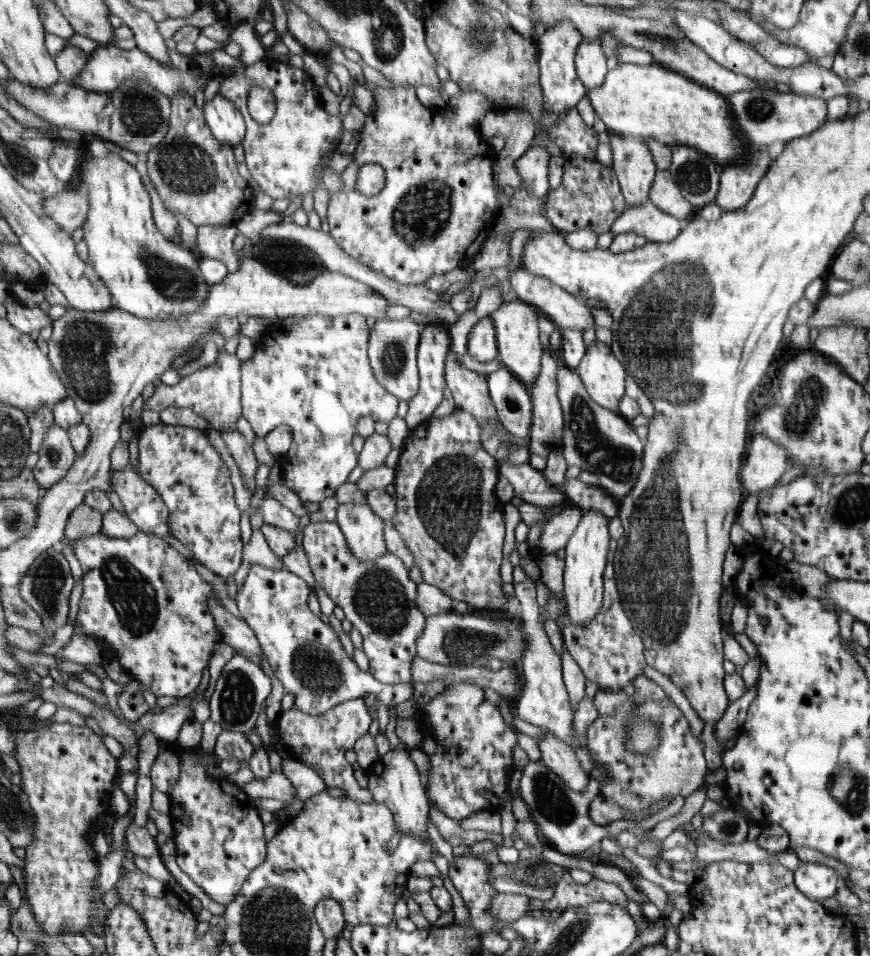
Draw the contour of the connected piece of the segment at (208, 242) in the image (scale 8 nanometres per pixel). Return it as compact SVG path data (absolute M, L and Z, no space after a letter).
M236 224L198 225L197 249L203 257L222 261L228 267L228 273L232 274L240 268L240 255L232 249L237 233Z

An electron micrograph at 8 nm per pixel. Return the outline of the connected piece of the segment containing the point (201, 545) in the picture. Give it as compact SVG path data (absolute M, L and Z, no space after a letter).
M157 425L145 426L138 434L138 474L161 494L169 508L170 532L174 538L192 552L197 563L220 578L234 576L242 562L240 540L240 510L234 504L234 490L230 482L230 470L220 454L208 444L206 436L190 426Z

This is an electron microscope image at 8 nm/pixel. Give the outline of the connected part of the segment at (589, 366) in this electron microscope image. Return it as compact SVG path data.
M595 340L588 346L584 359L578 364L576 372L590 394L590 398L602 408L620 414L621 400L628 381L628 371L613 354L610 346Z

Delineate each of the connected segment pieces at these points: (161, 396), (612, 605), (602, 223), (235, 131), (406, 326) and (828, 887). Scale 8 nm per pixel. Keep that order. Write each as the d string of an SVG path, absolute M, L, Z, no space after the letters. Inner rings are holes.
M221 348L219 356L213 364L192 372L172 386L164 383L157 386L152 396L146 401L146 405L143 406L143 410L144 412L150 410L160 412L170 406L192 408L194 414L208 420L214 430L236 428L238 418L243 415L240 390L241 360L236 355L227 354L225 348Z
M607 563L603 573L604 604L597 618L586 627L566 624L562 631L565 648L582 669L584 677L600 685L603 690L623 690L629 683L644 674L647 665L644 643L636 635L621 604L613 564Z
M574 153L565 155L562 184L551 189L543 206L543 214L558 231L590 229L597 235L610 231L610 226L627 208L613 167L601 164L596 158L590 159Z
M218 94L207 100L202 113L213 136L222 144L234 147L244 140L247 132L244 130L244 114L228 98Z
M410 317L398 320L378 319L368 339L367 354L376 382L390 394L402 402L410 400L418 394L419 370L417 367L417 347L420 341L420 326Z
M803 862L793 870L794 883L800 892L810 900L820 902L821 898L830 898L838 890L838 872L832 867L818 862Z

